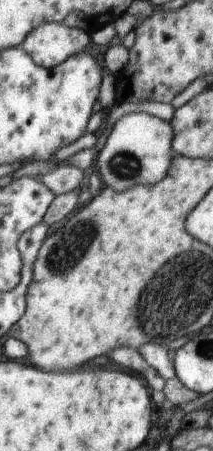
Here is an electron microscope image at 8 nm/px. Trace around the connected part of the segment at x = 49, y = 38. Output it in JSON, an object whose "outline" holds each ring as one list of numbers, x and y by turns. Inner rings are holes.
{"outline":[[44,23,28,33,22,48,41,67,53,69,72,55,93,46,91,36,64,23]]}

